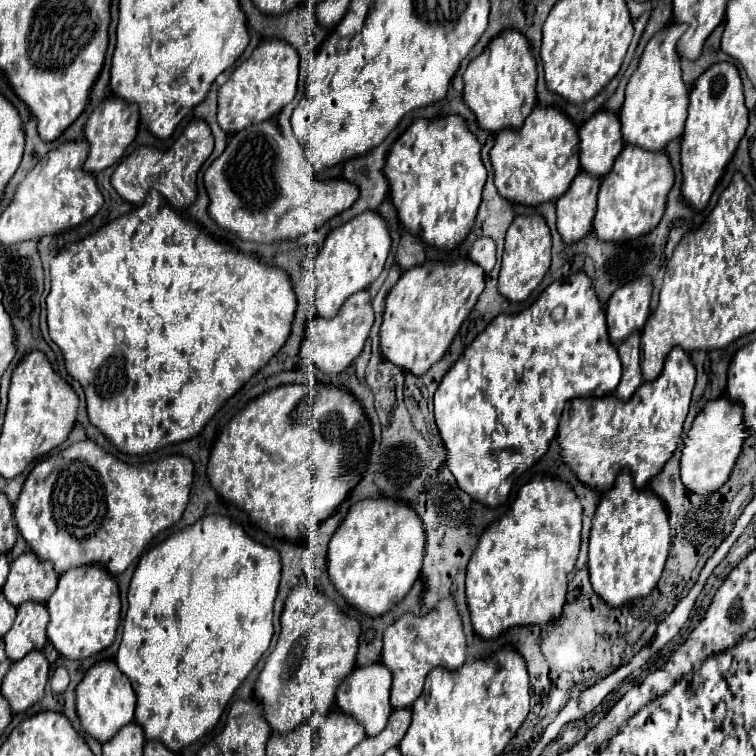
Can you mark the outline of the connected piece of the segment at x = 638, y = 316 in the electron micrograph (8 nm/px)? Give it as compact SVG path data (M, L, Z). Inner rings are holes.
M641 276L619 286L607 302L607 332L613 344L625 340L631 332L639 332L649 318L651 278Z

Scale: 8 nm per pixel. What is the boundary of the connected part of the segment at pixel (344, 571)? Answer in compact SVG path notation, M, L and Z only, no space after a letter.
M377 498L355 502L329 542L327 572L337 592L367 616L381 616L401 602L421 572L425 530L407 502Z

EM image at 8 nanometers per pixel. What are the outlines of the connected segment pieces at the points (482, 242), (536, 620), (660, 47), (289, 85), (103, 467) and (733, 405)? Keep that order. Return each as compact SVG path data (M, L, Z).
M477 238L473 242L469 258L479 264L485 272L491 272L495 266L495 242L491 238Z
M537 476L519 490L509 512L485 528L467 566L467 604L477 636L495 638L511 626L545 624L561 614L569 574L579 554L581 518L581 502L567 482L553 476Z
M671 22L661 28L645 46L639 66L627 82L625 102L621 108L621 130L623 140L629 144L637 144L647 150L663 150L669 140L681 136L687 106L689 106L689 90L681 78L677 40L687 30L687 24Z
M279 38L263 40L247 62L231 72L227 82L219 88L219 112L217 122L225 132L239 132L251 124L263 122L279 114L279 110L295 98L297 90L299 54L297 50Z
M85 438L35 464L13 516L31 550L53 562L57 574L83 564L103 564L117 576L159 532L181 520L191 482L193 462L185 456L167 456L139 470Z
M727 396L709 400L693 420L691 430L685 438L685 446L681 450L681 482L687 486L687 490L697 494L719 490L727 482L747 436L749 430L743 424L741 404L729 400Z

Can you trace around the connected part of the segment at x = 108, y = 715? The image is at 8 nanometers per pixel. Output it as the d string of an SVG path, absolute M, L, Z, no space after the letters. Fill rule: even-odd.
M101 660L93 664L77 686L77 716L87 734L97 738L101 744L115 736L117 728L129 724L135 712L135 692L123 672L119 672L113 660Z

